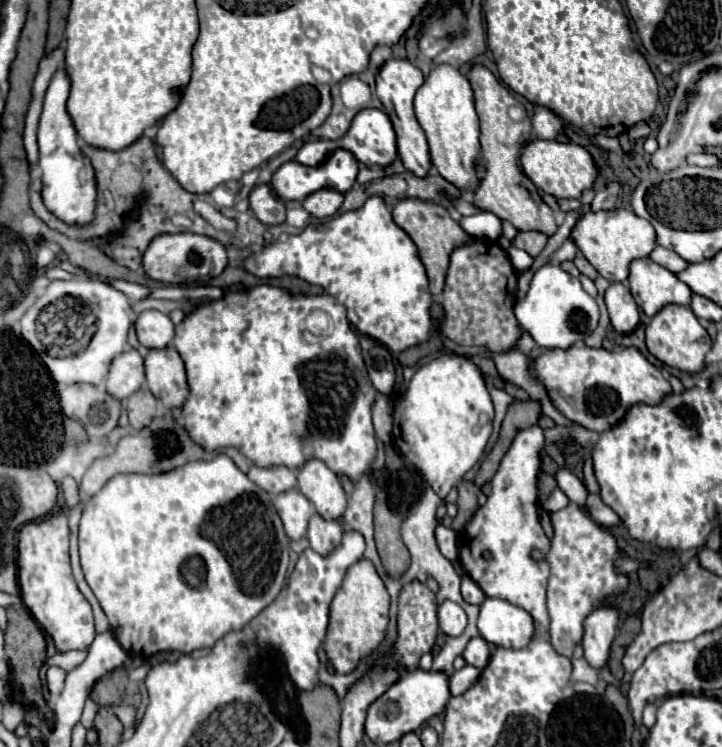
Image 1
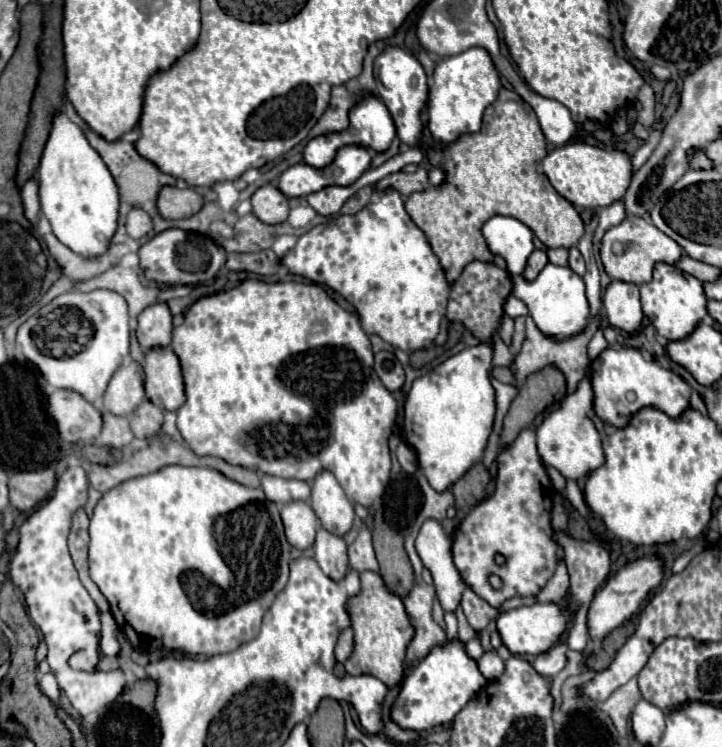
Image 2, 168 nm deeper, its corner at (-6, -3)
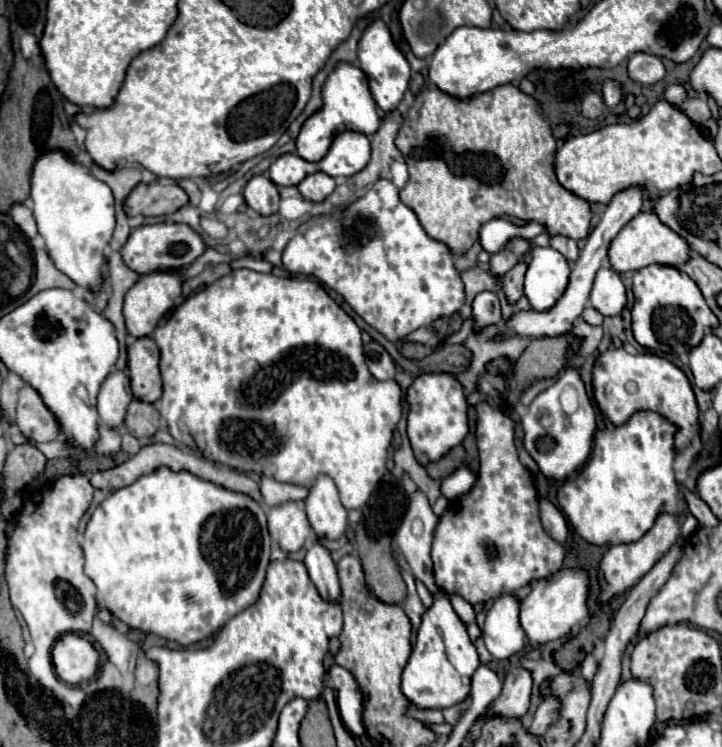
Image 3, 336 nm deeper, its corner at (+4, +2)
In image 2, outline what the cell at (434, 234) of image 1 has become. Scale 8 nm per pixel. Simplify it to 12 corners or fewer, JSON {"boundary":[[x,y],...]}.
{"boundary":[[509,89],[481,133],[427,151],[447,183],[409,195],[449,285],[515,217],[547,249],[585,225],[543,175],[547,141]]}

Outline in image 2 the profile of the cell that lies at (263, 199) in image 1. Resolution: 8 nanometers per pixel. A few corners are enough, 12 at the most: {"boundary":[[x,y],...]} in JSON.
{"boundary":[[273,185],[259,187],[253,213],[269,225],[289,217],[289,199]]}

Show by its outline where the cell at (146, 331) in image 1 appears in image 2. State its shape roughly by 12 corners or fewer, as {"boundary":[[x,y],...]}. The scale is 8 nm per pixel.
{"boundary":[[165,303],[139,315],[143,351],[167,347],[173,323]]}

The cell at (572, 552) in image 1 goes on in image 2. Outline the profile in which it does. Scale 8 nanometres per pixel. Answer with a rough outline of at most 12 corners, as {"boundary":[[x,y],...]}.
{"boundary":[[559,641],[533,661],[541,675],[555,677],[567,663],[567,643]]}

